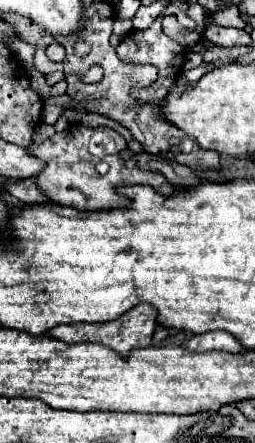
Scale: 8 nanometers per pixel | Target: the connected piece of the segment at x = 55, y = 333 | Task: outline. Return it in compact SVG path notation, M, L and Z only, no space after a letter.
M148 303L136 305L134 309L130 309L128 313L120 315L114 321L106 321L106 323L72 323L72 325L58 325L54 329L48 331L48 337L56 337L58 341L64 343L102 343L108 345L110 349L116 349L116 353L120 353L122 357L128 357L128 353L132 349L140 349L140 347L150 347L152 343L152 335L156 329L156 309Z

